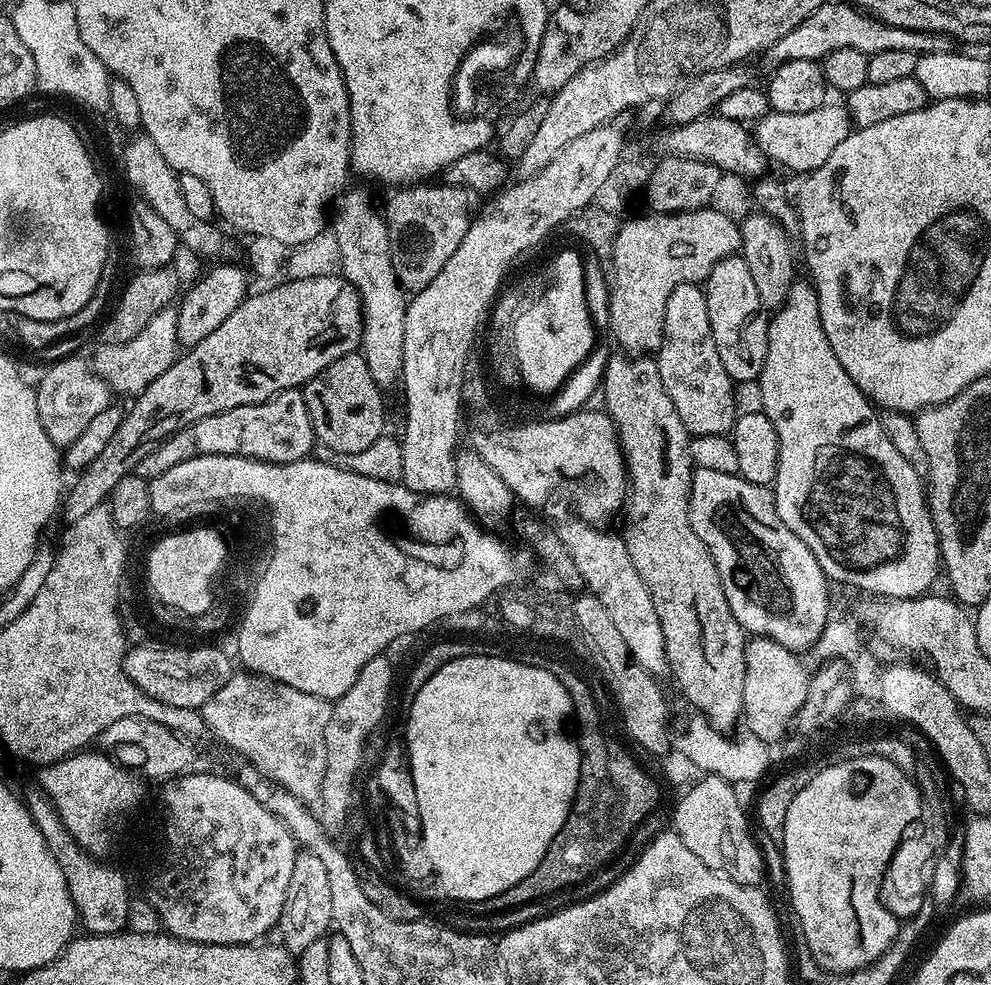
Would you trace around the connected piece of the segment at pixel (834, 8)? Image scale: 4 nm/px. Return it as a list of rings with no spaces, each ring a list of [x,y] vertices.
[[[825,2],[810,14],[790,34],[782,34],[778,42],[774,42],[763,53],[762,58],[769,66],[777,66],[790,62],[792,59],[810,59],[823,61],[826,54],[834,50],[862,50],[862,54],[868,57],[878,54],[881,50],[910,50],[910,54],[916,57],[922,54],[942,54],[951,52],[954,48],[954,40],[951,36],[945,36],[942,32],[923,32],[913,28],[903,28],[902,26],[890,26],[882,22],[876,16],[871,15],[856,7],[855,3],[832,4]]]

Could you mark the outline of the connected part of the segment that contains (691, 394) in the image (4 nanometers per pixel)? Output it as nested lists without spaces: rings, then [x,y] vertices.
[[[685,282],[670,290],[670,298],[666,298],[664,337],[654,359],[658,366],[658,374],[662,374],[662,386],[666,386],[666,394],[670,394],[670,402],[674,402],[674,410],[678,410],[678,418],[682,418],[682,426],[686,426],[689,434],[722,436],[731,433],[732,424],[738,415],[736,392],[732,389],[735,388],[734,381],[730,378],[730,374],[726,374],[722,366],[722,358],[718,358],[718,346],[714,346],[706,294],[699,283]]]

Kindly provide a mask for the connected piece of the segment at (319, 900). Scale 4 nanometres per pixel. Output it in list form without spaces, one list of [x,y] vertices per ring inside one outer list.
[[[300,850],[294,858],[294,870],[290,873],[290,890],[286,890],[286,902],[278,925],[279,943],[287,952],[299,954],[313,942],[325,939],[333,927],[330,914],[330,885],[322,858]]]

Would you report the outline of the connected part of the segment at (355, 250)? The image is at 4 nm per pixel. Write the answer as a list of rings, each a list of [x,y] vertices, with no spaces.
[[[360,186],[352,190],[347,189],[341,195],[339,204],[339,211],[332,223],[332,229],[338,240],[341,275],[355,286],[356,292],[360,295],[360,304],[363,306],[363,338],[360,353],[366,358],[371,377],[376,384],[382,390],[388,390],[388,387],[395,383],[397,385],[400,380],[405,348],[405,310],[408,298],[405,289],[397,281],[397,275],[394,274],[387,220],[377,207],[374,208],[369,192]]]

